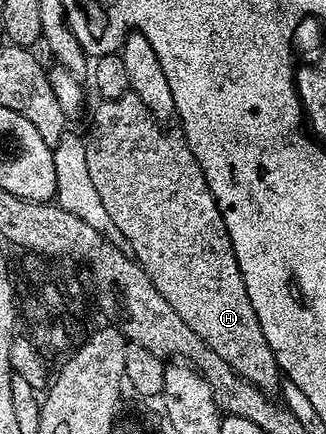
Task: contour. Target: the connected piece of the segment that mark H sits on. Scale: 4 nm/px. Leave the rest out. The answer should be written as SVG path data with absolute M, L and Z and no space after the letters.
M126 92L119 98L111 101L102 99L98 103L99 105L94 109L94 118L90 121L90 135L88 134L85 138L88 170L93 186L96 187L97 194L100 195L100 200L104 203L109 217L117 227L120 227L121 233L128 237L134 252L134 260L148 275L148 279L152 279L156 291L160 291L160 295L164 295L164 299L168 299L172 311L176 311L176 315L180 315L180 319L184 319L184 323L188 323L188 327L192 327L192 331L196 331L196 335L200 335L200 339L204 339L206 346L212 351L216 351L216 355L220 355L220 359L224 359L224 363L228 363L228 367L232 367L232 371L236 375L248 379L248 383L252 383L260 391L271 395L277 394L280 389L280 370L272 355L272 347L268 347L268 339L264 339L264 331L260 331L260 319L256 319L256 311L252 311L252 299L248 299L248 287L244 287L244 275L240 275L240 267L236 263L228 227L224 227L224 219L220 215L216 199L204 179L204 171L200 167L200 163L196 163L196 155L192 155L192 151L188 147L186 138L182 136L181 132L174 130L173 133L172 130L166 129L170 127L164 127L163 122L159 121L157 117L151 117L148 107L134 93Z

